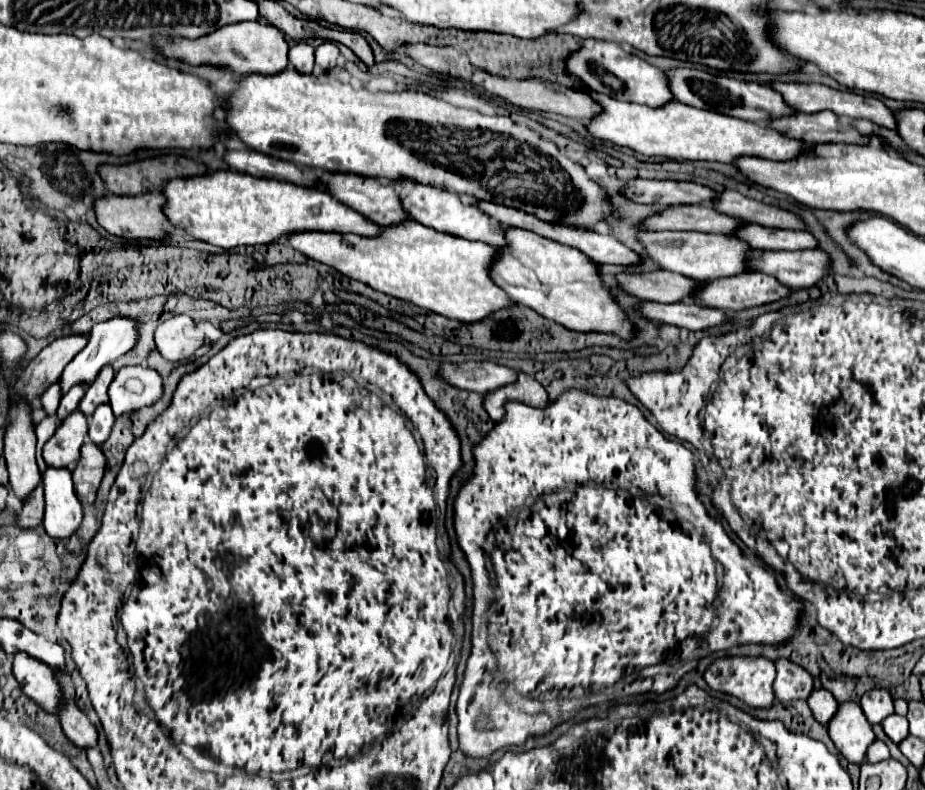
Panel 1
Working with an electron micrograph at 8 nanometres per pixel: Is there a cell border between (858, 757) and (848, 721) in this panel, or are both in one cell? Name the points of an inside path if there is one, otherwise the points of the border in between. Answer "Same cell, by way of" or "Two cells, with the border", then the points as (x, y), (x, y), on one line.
Same cell, by way of (844, 730)

